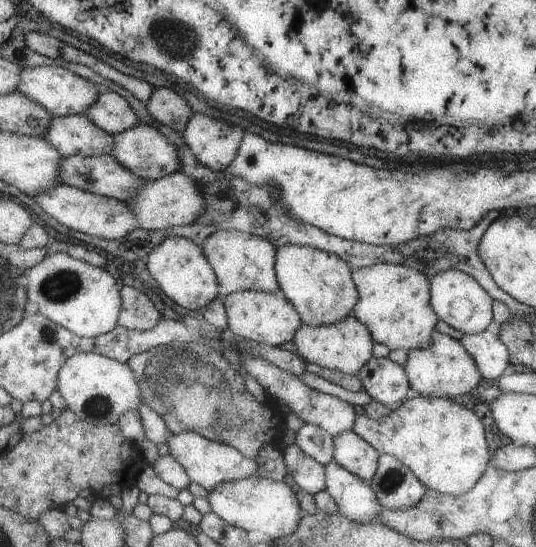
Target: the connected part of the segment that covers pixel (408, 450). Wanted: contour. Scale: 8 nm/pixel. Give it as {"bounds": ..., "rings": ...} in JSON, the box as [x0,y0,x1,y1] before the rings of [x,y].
{"bounds":[351,396,489,496],"rings":[[[421,396],[413,397],[412,399],[407,399],[403,401],[402,405],[395,409],[395,411],[390,411],[389,415],[385,417],[382,421],[374,421],[367,417],[364,413],[363,415],[357,415],[355,417],[354,425],[351,429],[360,439],[363,439],[368,445],[371,445],[378,454],[388,454],[395,457],[400,463],[403,463],[412,473],[413,476],[427,489],[432,490],[441,494],[448,494],[451,496],[459,496],[466,493],[475,485],[475,483],[481,478],[481,475],[485,472],[487,468],[487,463],[489,462],[489,449],[487,443],[485,442],[485,431],[483,430],[483,425],[477,415],[468,406],[458,405],[449,398],[435,398],[432,396]]]}

